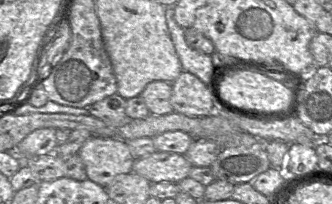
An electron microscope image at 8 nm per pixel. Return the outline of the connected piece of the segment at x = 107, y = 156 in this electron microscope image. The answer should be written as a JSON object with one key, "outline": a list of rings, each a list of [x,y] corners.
{"outline":[[[91,136],[77,154],[85,166],[87,178],[103,188],[116,177],[132,172],[136,160],[127,143],[117,137]]]}

